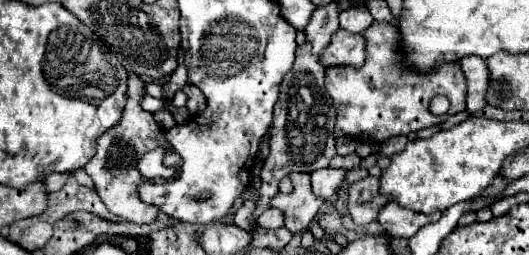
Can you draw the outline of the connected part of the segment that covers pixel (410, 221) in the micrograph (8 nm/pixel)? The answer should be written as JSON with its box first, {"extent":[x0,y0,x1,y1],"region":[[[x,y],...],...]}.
{"extent":[378,202,440,238],"region":[[[388,202],[384,204],[384,208],[380,208],[378,212],[378,222],[382,224],[382,228],[396,238],[412,238],[422,226],[438,222],[440,220],[440,212],[434,214],[418,214],[412,210],[406,210],[402,206],[398,206],[396,202]]]}

